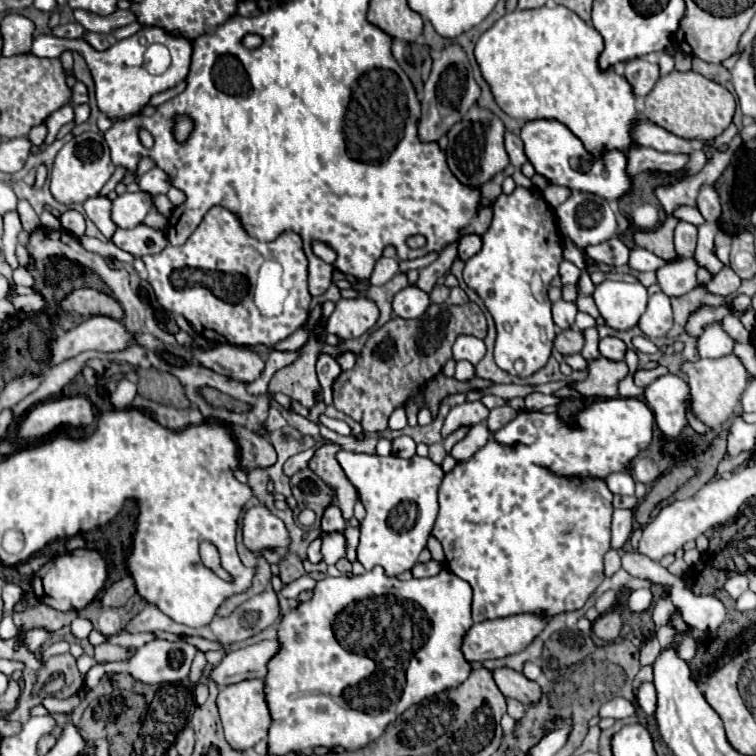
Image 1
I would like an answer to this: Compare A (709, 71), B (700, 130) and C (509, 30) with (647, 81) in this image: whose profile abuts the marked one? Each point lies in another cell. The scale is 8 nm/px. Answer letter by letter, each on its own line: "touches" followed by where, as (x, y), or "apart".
A: apart
B: touches (652, 87)
C: touches (628, 84)

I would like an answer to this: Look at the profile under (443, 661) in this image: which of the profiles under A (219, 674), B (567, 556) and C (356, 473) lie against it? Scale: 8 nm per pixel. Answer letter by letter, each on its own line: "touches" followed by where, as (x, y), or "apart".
A: touches (273, 656)
B: touches (468, 584)
C: touches (382, 571)

